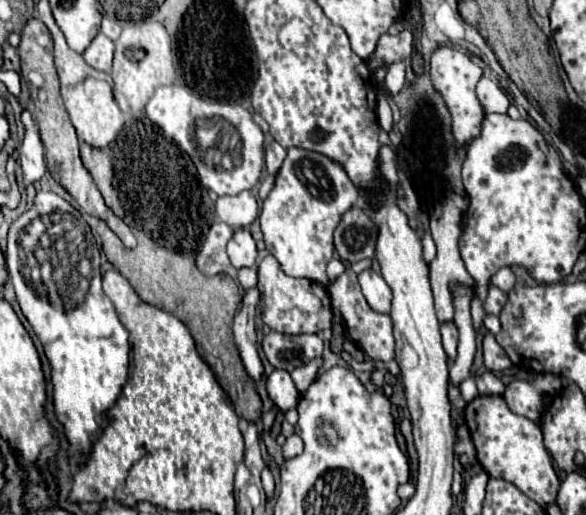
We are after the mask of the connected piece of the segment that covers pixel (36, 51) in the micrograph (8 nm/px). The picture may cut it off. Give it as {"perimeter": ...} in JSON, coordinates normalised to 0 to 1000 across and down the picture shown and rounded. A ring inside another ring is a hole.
{"perimeter":[[[51,37],[44,45],[44,52],[38,56],[38,80],[31,91],[34,103],[34,118],[38,118],[38,150],[48,153],[48,173],[51,173],[51,188],[58,196],[58,231],[65,235],[65,250],[68,250],[68,266],[72,278],[78,285],[78,317],[82,317],[82,332],[85,340],[96,348],[99,359],[106,359],[126,386],[130,394],[157,421],[167,421],[174,429],[184,433],[184,441],[205,460],[205,468],[218,480],[229,483],[232,480],[232,460],[222,449],[222,441],[201,425],[177,394],[164,355],[157,351],[154,336],[143,328],[137,301],[133,301],[133,266],[130,254],[123,250],[119,227],[113,219],[109,196],[102,188],[102,159],[96,146],[96,130],[89,118],[89,72],[78,56],[78,49],[68,37]],[[51,150],[58,157],[51,157]]]}

